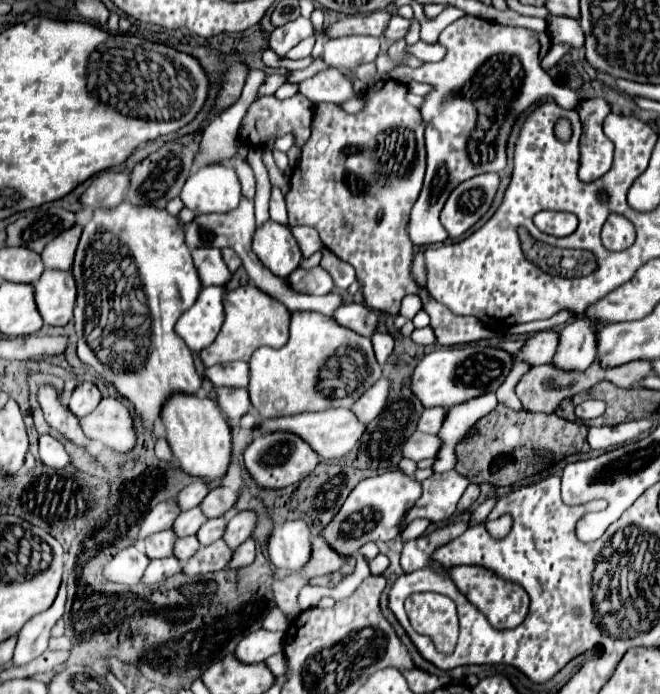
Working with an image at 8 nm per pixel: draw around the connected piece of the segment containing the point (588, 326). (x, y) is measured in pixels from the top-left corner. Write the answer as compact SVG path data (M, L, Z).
M574 317L558 331L558 349L552 357L552 365L560 371L586 371L596 357L596 323L588 323L586 319Z

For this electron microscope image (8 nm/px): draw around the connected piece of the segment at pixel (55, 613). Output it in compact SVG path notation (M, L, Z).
M62 585L52 607L40 615L32 617L18 633L18 643L16 643L16 651L14 651L14 659L12 659L14 665L30 663L32 659L36 659L38 655L42 655L48 649L50 629L62 617L64 603L66 603L66 587Z

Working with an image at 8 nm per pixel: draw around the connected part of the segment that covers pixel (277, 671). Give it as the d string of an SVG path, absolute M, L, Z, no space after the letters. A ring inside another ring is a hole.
M272 655L272 659L266 659L266 665L268 669L278 677L278 675L284 675L286 671L286 663L284 663L284 655Z

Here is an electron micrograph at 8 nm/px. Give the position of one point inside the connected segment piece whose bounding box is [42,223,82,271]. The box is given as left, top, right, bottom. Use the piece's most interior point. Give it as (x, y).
(57, 255)

